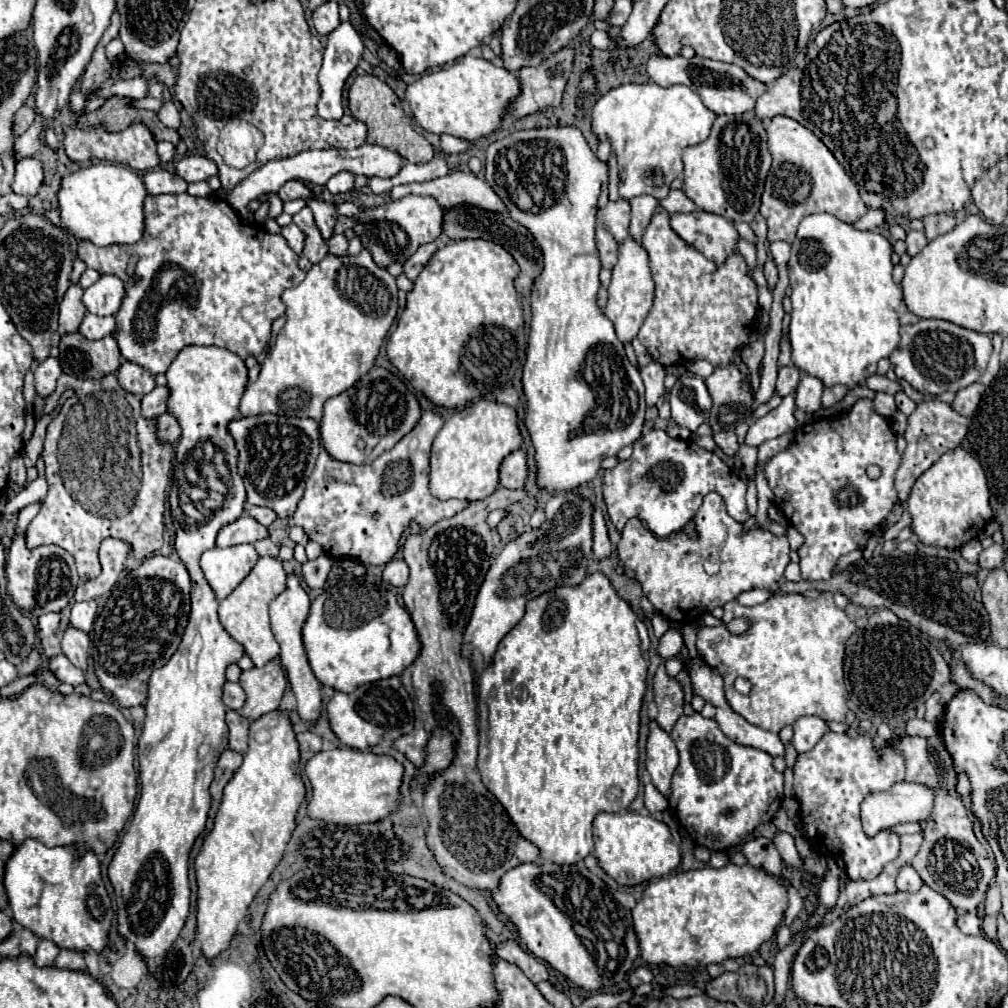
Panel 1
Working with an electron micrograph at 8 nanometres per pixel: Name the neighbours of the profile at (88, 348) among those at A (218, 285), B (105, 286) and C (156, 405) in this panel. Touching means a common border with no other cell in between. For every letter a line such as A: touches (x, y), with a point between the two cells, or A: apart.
A: touches (117, 345)
B: apart
C: apart

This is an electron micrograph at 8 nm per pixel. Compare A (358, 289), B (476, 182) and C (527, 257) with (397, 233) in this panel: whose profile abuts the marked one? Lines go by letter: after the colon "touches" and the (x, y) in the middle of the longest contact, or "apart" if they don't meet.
A: touches (373, 258)
B: touches (422, 195)
C: touches (441, 220)

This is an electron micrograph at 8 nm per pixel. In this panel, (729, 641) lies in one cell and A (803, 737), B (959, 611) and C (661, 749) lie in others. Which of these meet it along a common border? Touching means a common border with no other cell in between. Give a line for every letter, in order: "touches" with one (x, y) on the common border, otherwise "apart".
A: touches (809, 714)
B: touches (787, 592)
C: apart

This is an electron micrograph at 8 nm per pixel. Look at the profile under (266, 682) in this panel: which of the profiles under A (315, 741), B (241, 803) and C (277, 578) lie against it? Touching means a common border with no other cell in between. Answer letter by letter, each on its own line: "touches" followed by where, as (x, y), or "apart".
A: apart
B: touches (264, 713)
C: touches (266, 663)

